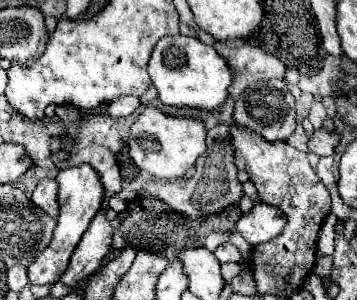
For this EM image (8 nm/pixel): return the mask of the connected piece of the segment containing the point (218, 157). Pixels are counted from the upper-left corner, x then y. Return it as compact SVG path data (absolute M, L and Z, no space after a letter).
M222 120L212 130L208 130L206 136L206 152L196 162L196 172L192 178L176 178L174 182L158 184L148 182L138 192L138 196L153 197L164 200L170 204L176 212L188 216L188 218L204 218L210 214L220 214L228 206L234 206L242 198L242 184L236 178L236 166L234 166L234 148L230 144L230 128Z

